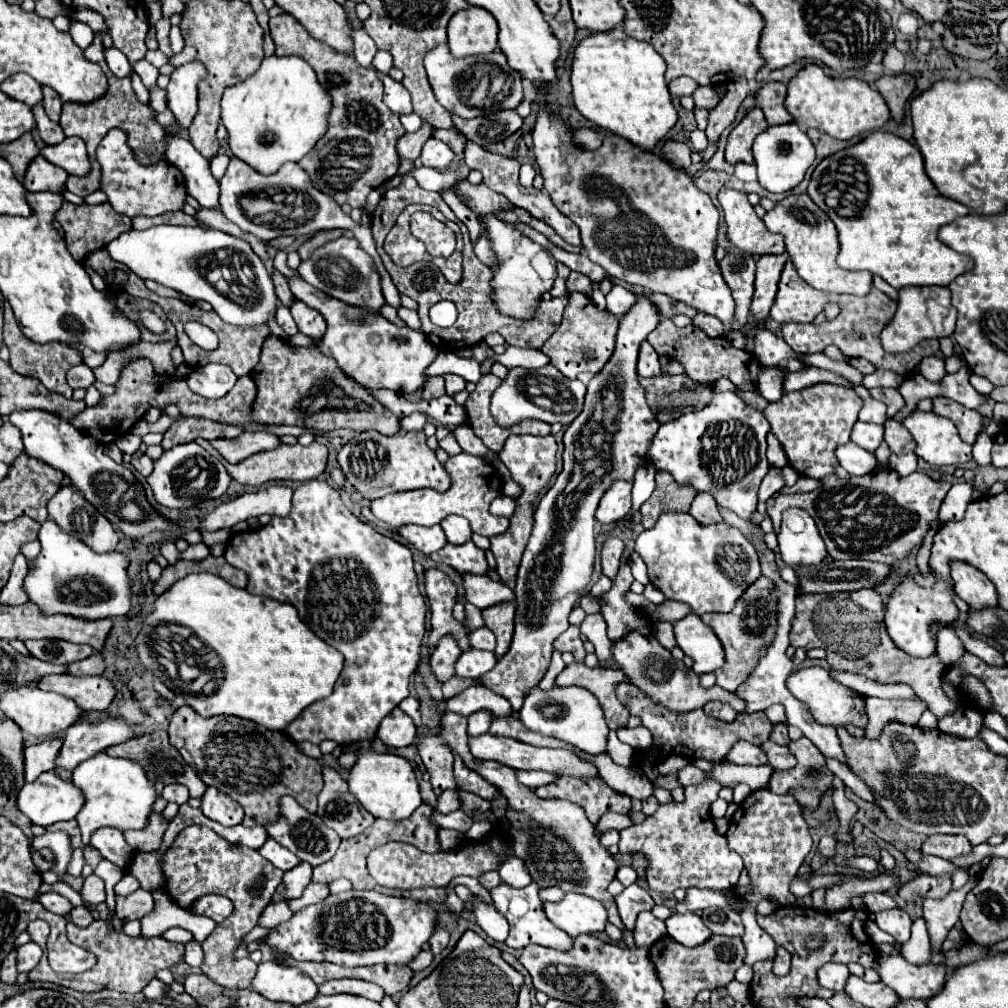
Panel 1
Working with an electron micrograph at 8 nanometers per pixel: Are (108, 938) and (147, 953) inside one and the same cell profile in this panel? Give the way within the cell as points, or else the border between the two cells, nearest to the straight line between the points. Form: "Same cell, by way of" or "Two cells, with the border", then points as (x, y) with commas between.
Same cell, by way of (125, 961)

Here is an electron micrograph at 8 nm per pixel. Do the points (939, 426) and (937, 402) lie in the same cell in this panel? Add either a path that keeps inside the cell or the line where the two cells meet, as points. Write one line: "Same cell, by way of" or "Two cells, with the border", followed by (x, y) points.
Two cells, with the border (932, 411), (950, 419), (958, 428), (962, 441), (973, 444)

